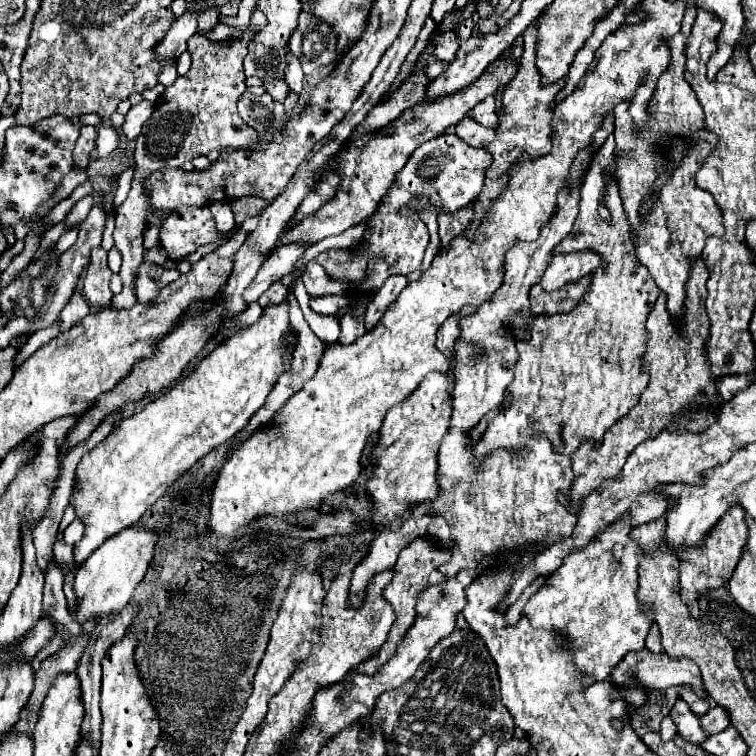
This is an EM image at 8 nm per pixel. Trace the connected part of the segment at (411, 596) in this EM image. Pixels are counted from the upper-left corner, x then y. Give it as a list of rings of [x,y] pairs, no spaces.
[[[418,536],[416,540],[412,540],[412,542],[408,544],[408,548],[404,548],[404,550],[400,552],[398,562],[396,562],[396,566],[394,566],[394,578],[392,578],[392,582],[390,582],[390,584],[384,588],[384,592],[382,592],[382,596],[386,598],[386,602],[390,602],[392,608],[394,608],[394,612],[396,612],[396,622],[394,622],[394,626],[392,626],[392,630],[390,630],[390,634],[388,634],[388,640],[382,644],[382,648],[380,648],[372,658],[364,660],[364,662],[358,664],[354,670],[350,670],[348,676],[354,674],[354,672],[356,672],[356,674],[368,674],[368,676],[372,676],[372,674],[376,674],[376,670],[378,670],[386,660],[390,660],[390,658],[396,654],[398,644],[402,642],[402,638],[406,636],[406,632],[412,628],[412,624],[414,624],[414,620],[416,620],[416,616],[418,616],[418,614],[416,614],[418,596],[420,596],[420,592],[426,590],[430,572],[432,572],[432,570],[438,570],[438,566],[442,566],[442,564],[446,564],[446,562],[450,562],[450,560],[452,560],[452,552],[450,552],[450,550],[440,548],[432,538],[424,538],[424,536]]]

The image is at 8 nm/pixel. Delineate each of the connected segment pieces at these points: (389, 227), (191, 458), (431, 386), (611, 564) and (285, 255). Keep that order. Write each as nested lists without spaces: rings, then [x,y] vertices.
[[[442,134],[434,140],[428,140],[426,144],[418,146],[402,172],[398,172],[394,184],[368,222],[364,242],[354,246],[352,250],[326,250],[318,256],[318,264],[326,268],[326,274],[330,278],[348,278],[354,284],[354,290],[364,294],[376,292],[392,274],[410,274],[418,270],[428,240],[426,224],[410,210],[410,198],[420,196],[422,200],[430,200],[438,212],[454,212],[464,204],[470,204],[480,194],[486,170],[490,166],[490,152],[468,146],[456,134]]]
[[[288,300],[280,304],[268,304],[256,324],[238,330],[232,338],[218,344],[190,376],[184,376],[172,388],[164,390],[154,402],[144,404],[140,412],[122,420],[108,440],[82,458],[76,470],[80,492],[70,498],[70,504],[76,508],[76,516],[86,520],[86,536],[74,544],[74,558],[78,564],[82,564],[80,560],[86,560],[86,556],[90,556],[90,552],[94,552],[106,538],[140,520],[140,516],[168,490],[168,486],[172,486],[212,448],[230,440],[264,404],[278,376],[284,372],[284,356],[290,356],[298,346],[298,334],[288,320],[288,308]]]
[[[434,372],[426,376],[426,380],[422,380],[418,390],[414,390],[408,400],[386,414],[380,442],[372,452],[372,456],[376,458],[376,470],[368,480],[368,492],[374,502],[374,522],[378,524],[378,530],[398,528],[402,524],[402,518],[406,520],[416,504],[438,498],[438,450],[442,438],[450,430],[452,400],[454,396],[450,390],[450,376]]]
[[[624,516],[612,526],[608,526],[604,532],[598,534],[598,540],[594,544],[576,550],[564,558],[564,564],[560,570],[556,570],[544,586],[530,598],[530,602],[524,608],[524,616],[532,616],[534,628],[546,628],[546,630],[560,630],[564,632],[576,648],[574,662],[590,676],[590,680],[602,680],[608,678],[610,670],[632,650],[642,650],[648,630],[654,624],[654,610],[642,610],[638,602],[638,562],[646,558],[646,552],[640,548],[638,542],[632,540],[630,532],[632,516]]]
[[[294,242],[294,244],[284,244],[278,246],[270,260],[266,260],[266,264],[258,270],[258,276],[254,278],[254,282],[250,284],[250,288],[246,288],[244,292],[244,300],[246,304],[258,300],[258,296],[276,280],[280,280],[284,274],[290,274],[294,270],[294,264],[304,256],[304,252],[310,248],[310,244],[304,242]]]

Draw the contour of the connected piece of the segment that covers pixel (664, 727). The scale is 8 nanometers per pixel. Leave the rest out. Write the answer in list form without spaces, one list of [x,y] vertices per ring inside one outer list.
[[[666,716],[660,724],[660,736],[662,736],[662,740],[672,740],[674,734],[676,734],[676,724],[672,722],[670,716]]]

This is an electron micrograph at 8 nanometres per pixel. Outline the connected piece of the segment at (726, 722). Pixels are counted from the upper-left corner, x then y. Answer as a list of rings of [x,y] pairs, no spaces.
[[[714,704],[710,708],[710,712],[700,716],[700,720],[702,720],[702,728],[706,728],[706,732],[710,732],[710,734],[722,732],[722,730],[726,730],[730,726],[730,714],[720,704]]]

